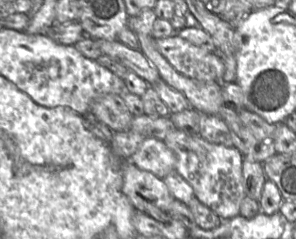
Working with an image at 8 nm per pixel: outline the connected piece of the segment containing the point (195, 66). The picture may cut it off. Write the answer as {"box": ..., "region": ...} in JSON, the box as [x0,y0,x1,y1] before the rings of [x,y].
{"box":[155,33,224,82],"region":[[[176,33],[167,38],[155,39],[155,45],[183,76],[202,82],[223,81],[224,63],[218,52],[195,46]]]}

